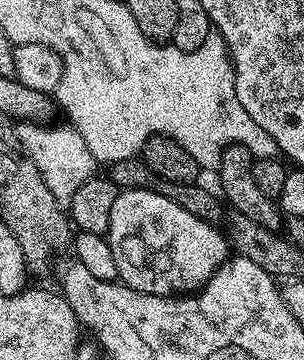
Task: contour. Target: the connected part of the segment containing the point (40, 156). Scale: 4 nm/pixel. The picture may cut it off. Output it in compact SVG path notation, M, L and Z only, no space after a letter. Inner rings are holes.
M24 121L16 124L17 140L21 150L29 156L30 161L39 169L47 189L62 205L68 205L71 197L75 197L79 185L94 178L95 161L91 157L91 149L87 149L87 141L79 137L79 133L71 125L53 127L49 123L27 123Z

